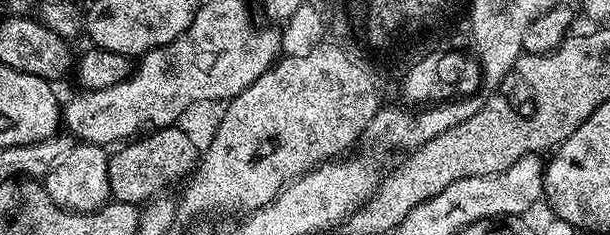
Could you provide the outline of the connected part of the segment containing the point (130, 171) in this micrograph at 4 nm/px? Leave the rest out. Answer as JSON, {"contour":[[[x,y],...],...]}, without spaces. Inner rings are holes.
{"contour":[[[177,125],[141,134],[116,150],[111,152],[108,161],[111,198],[118,203],[137,205],[143,205],[149,199],[165,194],[169,190],[167,187],[174,186],[179,179],[187,180],[196,170],[202,154],[202,151],[194,146],[189,137],[186,137],[186,133]],[[120,149],[121,151],[116,151]]]}

